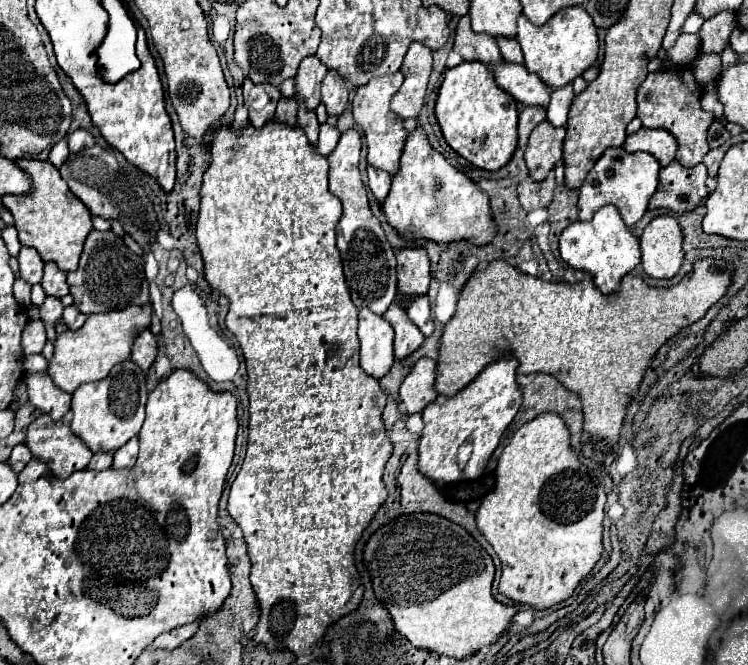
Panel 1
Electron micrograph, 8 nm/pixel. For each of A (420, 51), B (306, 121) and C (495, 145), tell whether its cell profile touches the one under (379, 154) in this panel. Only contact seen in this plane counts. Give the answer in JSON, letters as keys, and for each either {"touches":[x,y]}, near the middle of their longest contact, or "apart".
{"A":{"touches":[394,95]},"B":"apart","C":"apart"}

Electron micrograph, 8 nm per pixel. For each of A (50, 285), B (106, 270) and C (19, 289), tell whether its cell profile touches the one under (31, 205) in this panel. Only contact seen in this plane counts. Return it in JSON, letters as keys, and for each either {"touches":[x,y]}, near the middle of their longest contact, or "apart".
{"A":{"touches":[56,266]},"B":{"touches":[81,252]},"C":"apart"}

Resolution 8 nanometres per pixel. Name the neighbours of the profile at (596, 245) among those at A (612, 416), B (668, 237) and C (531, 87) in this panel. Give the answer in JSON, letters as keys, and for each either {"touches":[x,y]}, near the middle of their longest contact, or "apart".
{"A":{"touches":[600,289]},"B":{"touches":[640,252]},"C":"apart"}

